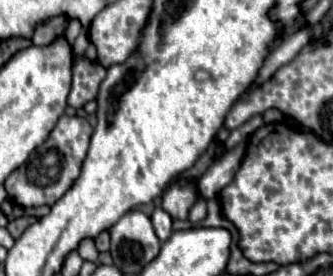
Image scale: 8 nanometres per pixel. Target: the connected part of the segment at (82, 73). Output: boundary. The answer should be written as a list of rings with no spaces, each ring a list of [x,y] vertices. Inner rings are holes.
[[[83,29],[75,41],[75,67],[73,67],[73,87],[67,97],[67,103],[73,109],[81,109],[87,101],[93,101],[97,97],[99,85],[105,79],[105,69],[99,63],[91,63],[83,59],[83,53],[87,49],[87,31]]]

